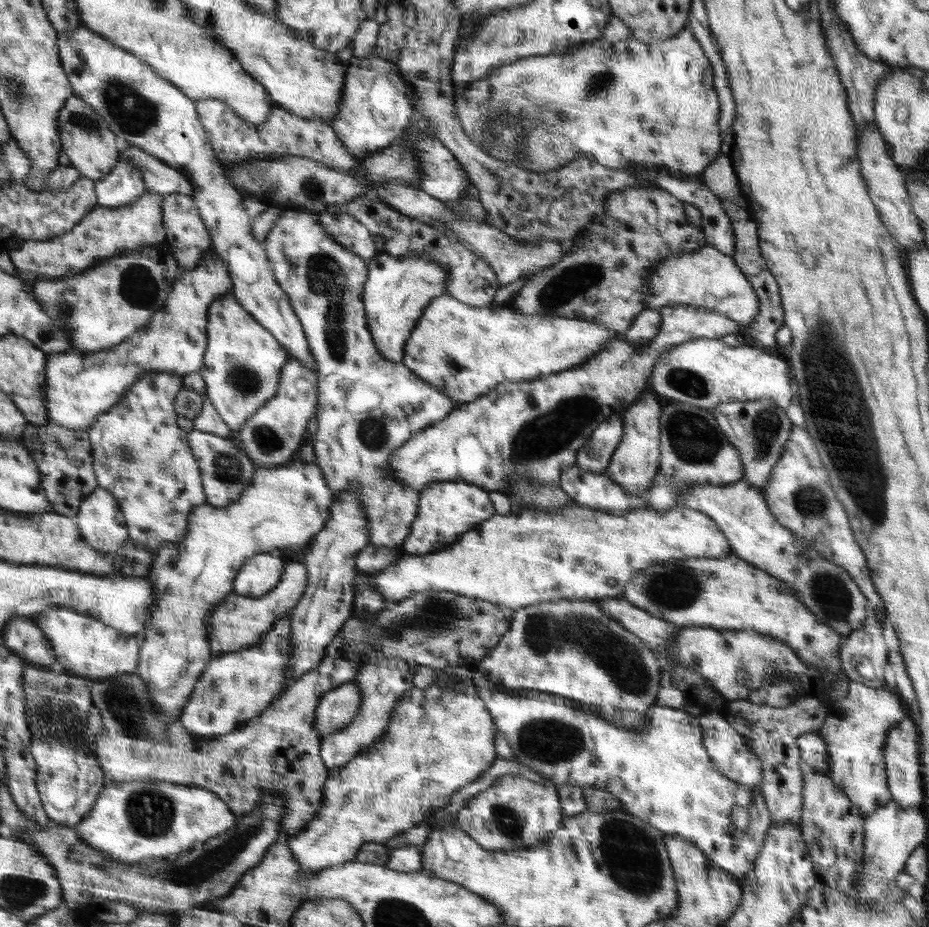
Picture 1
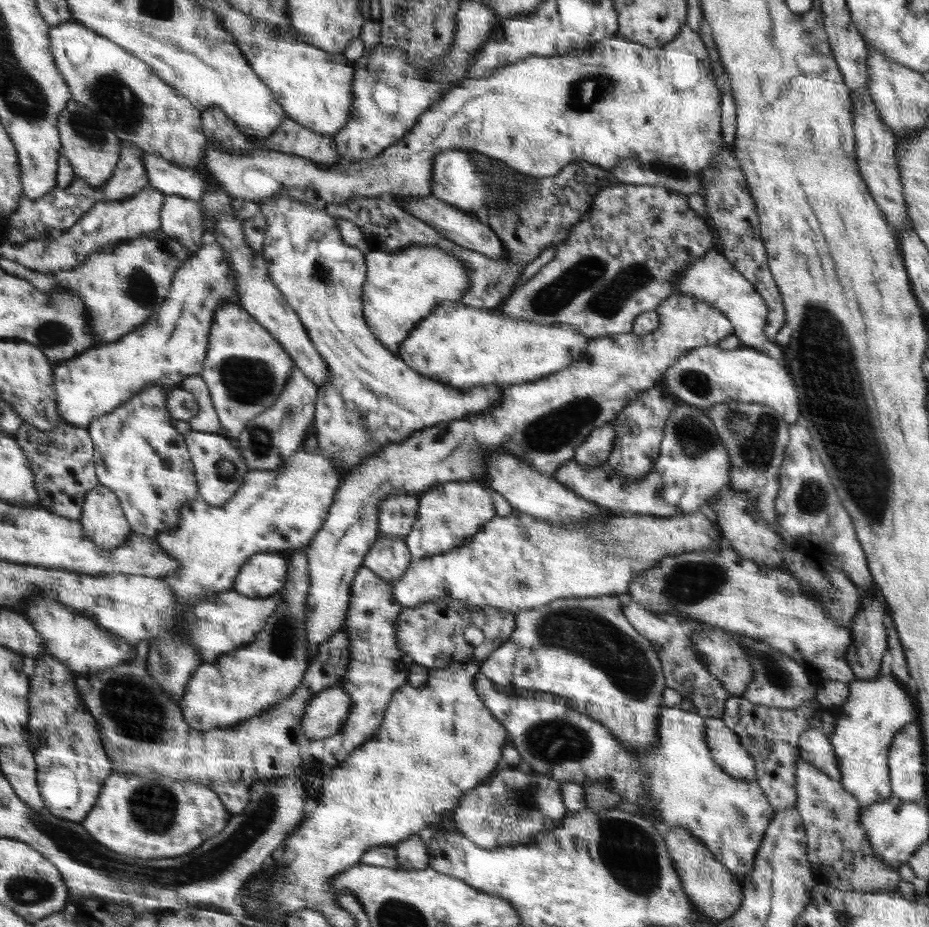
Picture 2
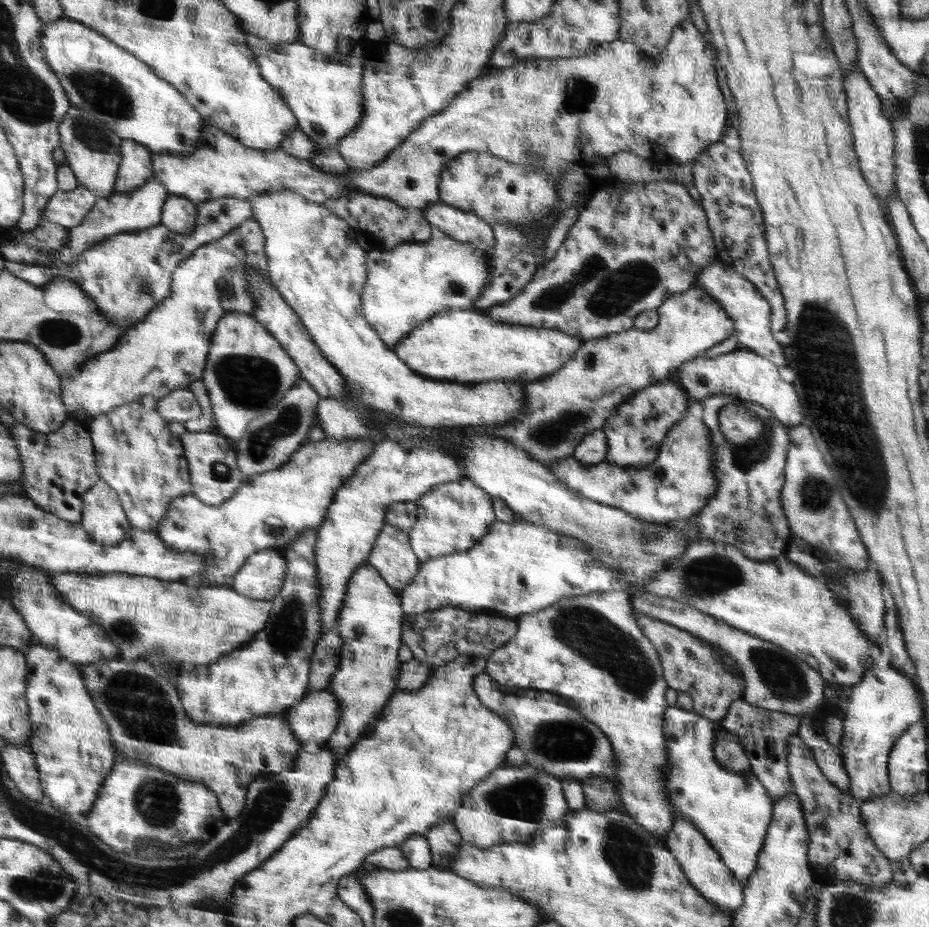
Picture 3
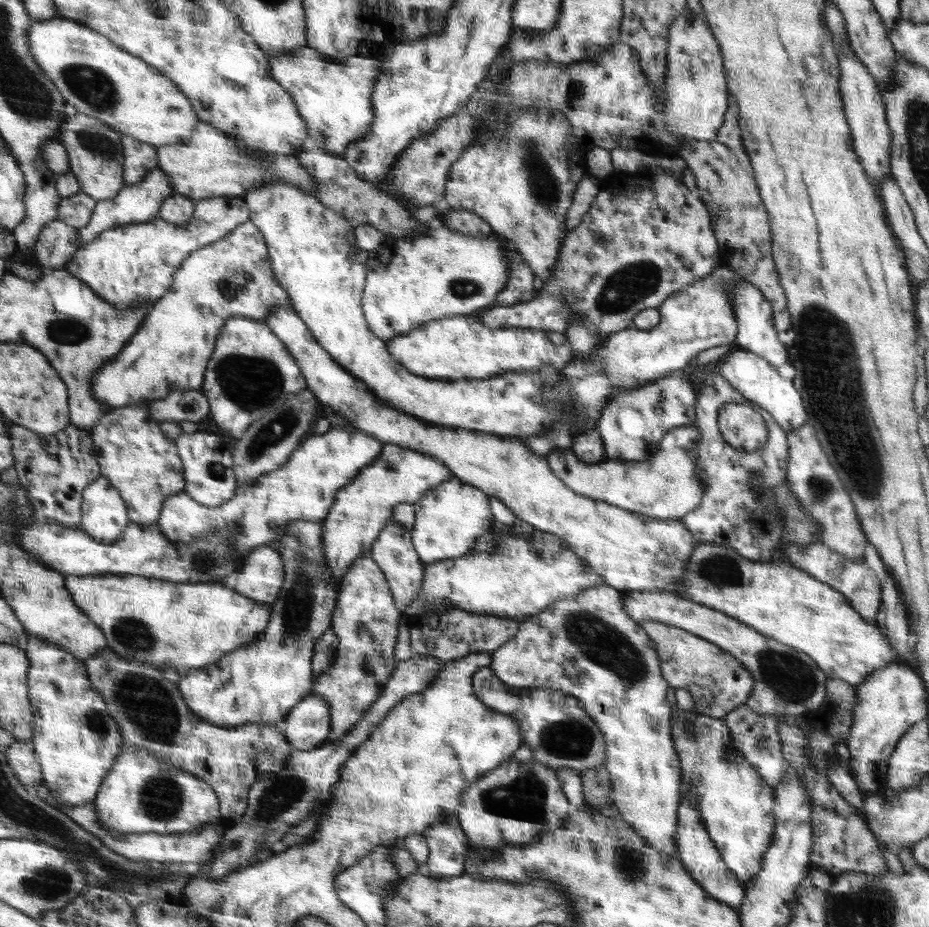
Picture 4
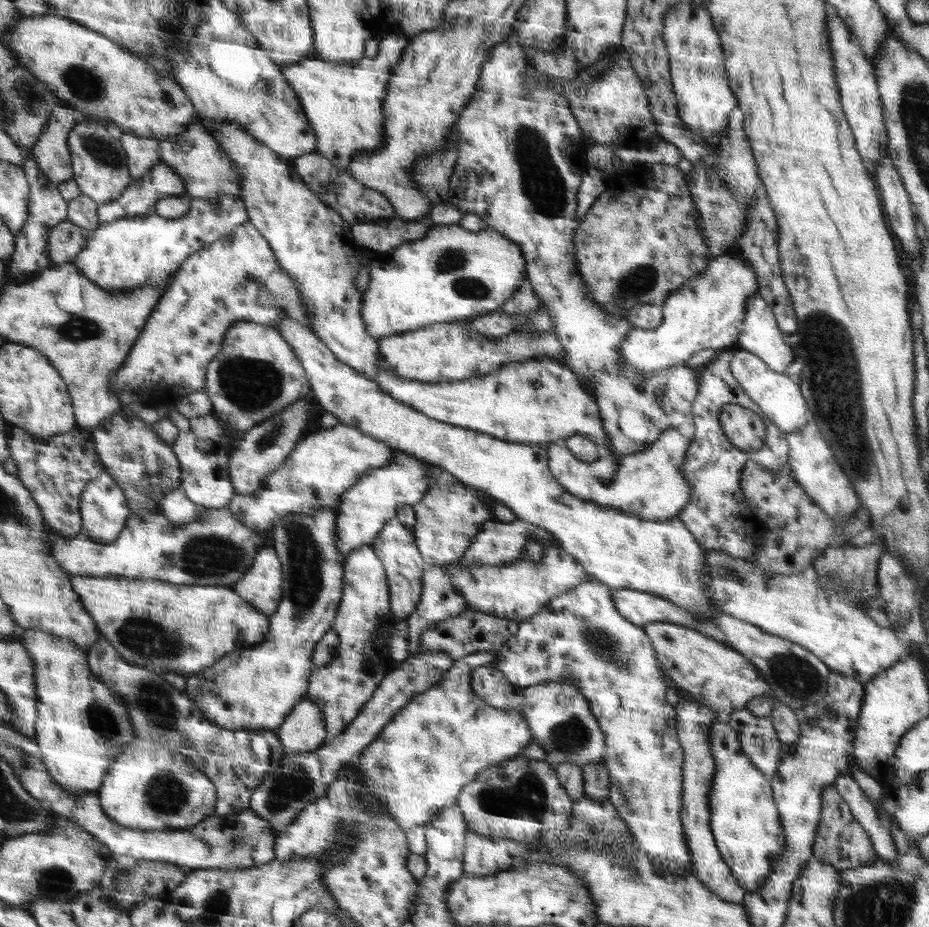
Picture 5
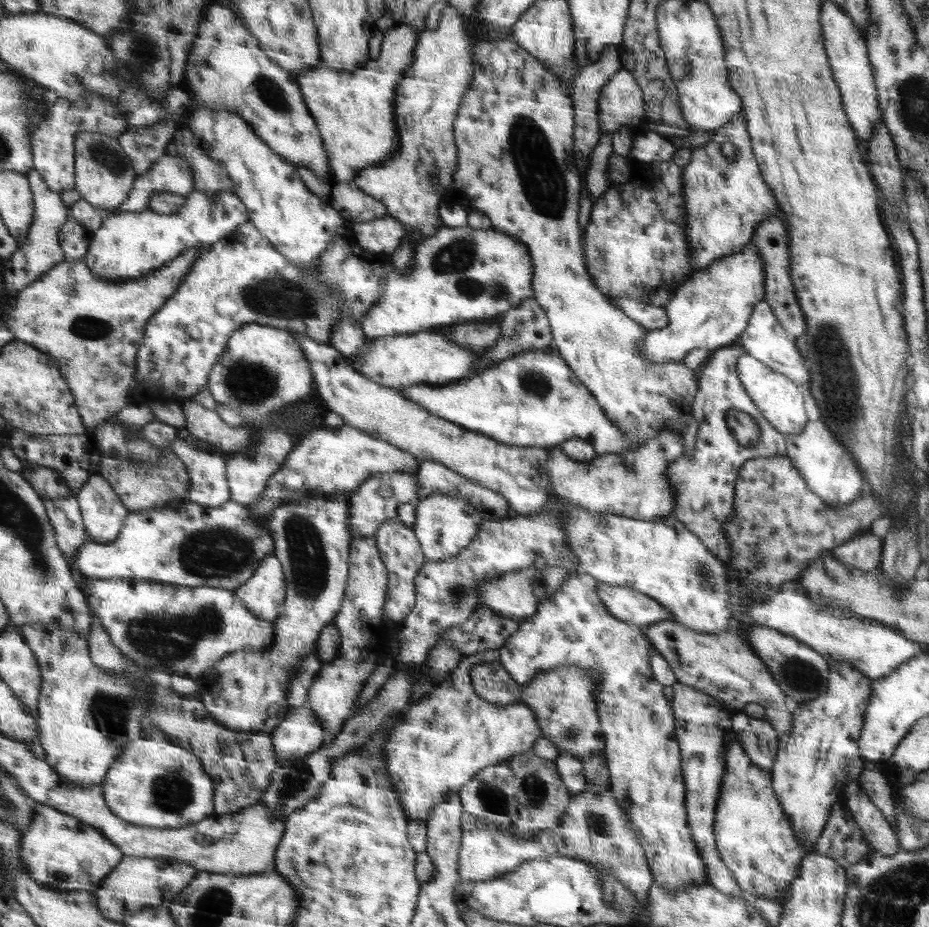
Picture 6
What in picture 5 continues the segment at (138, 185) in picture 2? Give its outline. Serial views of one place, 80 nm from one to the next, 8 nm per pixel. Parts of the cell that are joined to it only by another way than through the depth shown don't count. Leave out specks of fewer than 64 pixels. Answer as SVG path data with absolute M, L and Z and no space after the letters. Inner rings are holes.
M123 133L121 145L128 156L130 177L133 181L142 179L161 163L160 140L153 136L136 136Z

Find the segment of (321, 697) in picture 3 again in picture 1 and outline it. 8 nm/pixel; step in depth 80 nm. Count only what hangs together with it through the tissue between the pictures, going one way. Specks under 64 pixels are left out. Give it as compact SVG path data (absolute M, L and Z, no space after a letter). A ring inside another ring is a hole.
M351 682L330 690L316 708L315 729L326 736L348 727L356 718L362 700L361 690Z

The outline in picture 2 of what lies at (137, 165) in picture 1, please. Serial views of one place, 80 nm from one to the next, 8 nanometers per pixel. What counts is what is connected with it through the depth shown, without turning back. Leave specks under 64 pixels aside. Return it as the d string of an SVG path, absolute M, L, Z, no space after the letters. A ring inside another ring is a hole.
M684 25L684 26L682 26L682 28L680 28L680 30L678 31L678 34L674 37L674 40L671 40L669 43L666 43L664 46L661 46L661 47L658 47L655 49L644 47L640 43L635 43L634 41L628 40L626 37L622 37L622 36L619 36L619 34L616 34L613 38L599 40L596 43L596 45L594 45L590 48L586 48L586 50L584 50L584 52L582 52L582 51L575 52L572 55L564 55L564 56L549 56L549 57L533 56L533 57L528 57L528 58L525 58L524 60L520 60L520 62L514 63L514 66L512 66L512 68L510 68L510 65L505 66L504 68L500 67L500 68L495 69L491 73L487 73L487 75L482 78L478 78L478 79L464 78L464 80L462 80L460 82L460 84L458 84L458 86L452 88L452 90L450 90L448 92L448 94L446 94L446 96L444 96L444 98L442 98L440 103L436 103L432 108L430 108L430 110L428 110L424 114L422 114L422 116L420 116L420 118L418 118L416 126L414 126L414 128L412 128L412 130L410 130L410 132L408 132L406 134L406 136L404 136L404 138L402 138L402 140L398 140L398 142L394 143L392 147L389 147L388 149L386 149L385 152L382 152L382 154L378 155L377 159L366 160L365 162L361 162L361 163L350 164L350 165L346 165L346 166L338 165L336 167L333 167L333 166L327 166L326 164L315 163L314 161L312 161L310 159L304 159L299 156L290 155L289 153L283 153L283 152L276 151L276 150L249 150L249 152L248 153L245 152L245 154L230 153L230 152L225 152L224 148L217 148L216 144L212 144L211 142L208 142L207 147L205 148L205 160L202 161L202 165L198 166L196 169L186 169L185 166L174 165L174 162L170 162L170 161L166 160L165 157L158 156L158 155L151 155L151 154L145 153L144 158L145 158L145 164L147 166L147 170L149 170L149 187L154 187L158 190L161 190L161 192L164 193L166 196L179 195L182 197L188 197L189 200L196 201L200 204L202 202L202 199L205 198L206 192L210 192L210 190L224 190L224 192L226 192L226 194L230 194L230 196L232 196L233 198L236 198L236 199L246 199L248 201L262 202L262 201L266 201L267 199L274 199L274 198L277 198L280 196L288 196L288 197L294 198L294 200L296 200L296 201L303 202L306 205L312 205L314 208L326 209L326 207L330 204L340 205L340 204L344 204L344 203L349 203L350 200L353 200L356 198L361 198L361 197L368 198L368 197L383 196L386 198L395 197L397 200L408 200L408 198L418 198L418 200L424 200L426 198L426 196L433 196L434 167L435 167L435 163L437 162L438 156L459 154L459 152L460 151L463 152L464 149L471 150L471 151L478 151L478 152L481 152L482 154L485 154L485 155L488 155L489 157L492 157L492 159L500 160L500 161L504 162L506 165L508 165L509 168L512 168L514 171L518 171L519 173L524 173L526 175L530 175L530 176L532 176L532 178L536 178L536 177L548 178L550 176L557 176L561 172L561 170L565 168L566 165L570 165L571 163L575 163L578 161L584 161L586 163L590 163L592 165L602 167L603 169L610 170L614 166L618 165L618 163L622 162L622 160L624 160L624 159L632 159L633 162L634 161L644 162L646 164L654 163L654 164L658 164L658 165L665 165L668 168L674 168L674 169L677 168L678 170L690 171L690 172L692 172L692 174L698 174L698 173L700 173L700 171L704 171L704 169L708 169L708 166L712 165L712 161L714 161L714 157L721 150L723 150L723 138L721 137L721 92L718 89L718 86L716 85L716 80L714 79L714 72L712 71L712 64L710 63L710 58L708 57L708 52L706 51L706 46L702 42L700 35L694 29L690 28L688 25Z

